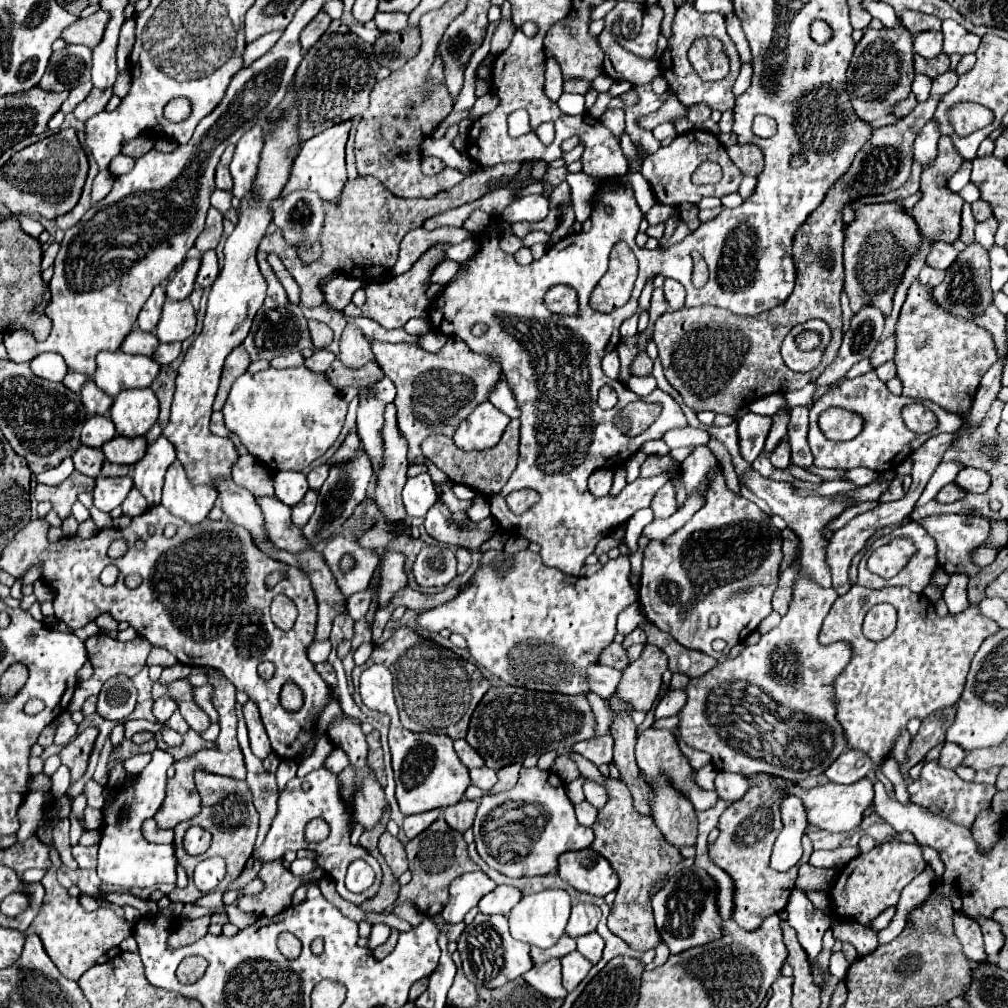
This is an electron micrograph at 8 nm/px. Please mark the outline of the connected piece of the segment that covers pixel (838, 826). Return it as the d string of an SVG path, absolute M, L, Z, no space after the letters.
M864 777L862 781L856 781L852 785L826 783L826 785L818 785L818 787L810 789L810 791L796 787L792 793L796 793L806 803L808 821L812 825L818 825L820 829L826 829L826 831L854 831L854 829L858 829L864 819L864 811L874 801L874 785L868 777Z

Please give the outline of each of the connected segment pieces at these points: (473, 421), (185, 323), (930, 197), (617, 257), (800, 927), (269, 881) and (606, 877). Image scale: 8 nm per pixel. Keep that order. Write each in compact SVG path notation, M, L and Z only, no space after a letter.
M490 401L478 405L466 421L458 427L458 433L454 435L454 443L462 451L484 451L498 445L502 439L502 433L508 425L508 417L494 409Z
M188 299L164 303L162 317L156 327L156 337L162 343L184 341L194 333L194 329L196 329L196 311Z
M940 137L938 157L936 157L934 165L930 165L922 171L922 183L920 183L922 199L912 209L912 217L918 221L920 233L928 239L928 243L936 243L936 241L954 243L960 239L960 229L962 229L960 227L960 221L962 221L960 215L962 215L964 199L958 193L954 193L952 189L948 189L948 179L960 169L960 165L962 165L962 157L952 147L950 137Z
M616 243L610 253L610 267L592 291L590 305L600 313L622 307L632 293L638 275L638 261L626 243Z
M802 889L792 891L786 913L788 913L788 919L786 919L788 925L792 929L796 929L798 941L810 957L814 983L822 985L822 977L814 965L814 957L822 951L822 935L826 933L826 929L830 929L830 917L826 917L822 911L818 911L812 905L812 901L808 899L806 891L802 891Z
M283 857L266 861L258 873L264 881L264 889L258 895L242 895L238 909L254 915L278 915L292 905L292 893L304 879L294 877L282 864Z
M592 849L566 851L558 859L558 873L562 881L570 883L574 889L604 897L618 887L618 875L610 863Z

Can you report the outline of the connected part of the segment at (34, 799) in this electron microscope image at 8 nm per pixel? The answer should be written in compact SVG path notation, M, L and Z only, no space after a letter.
M44 789L44 791L36 791L36 793L28 793L26 801L22 803L22 807L18 809L18 819L20 819L20 829L18 829L18 839L24 841L26 837L30 837L40 825L42 825L42 815L44 815L44 794L48 792L49 789Z

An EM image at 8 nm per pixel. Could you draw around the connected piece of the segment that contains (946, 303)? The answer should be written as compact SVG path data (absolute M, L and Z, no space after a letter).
M978 243L968 245L958 255L958 261L954 261L954 265L946 271L946 279L938 287L932 289L932 297L934 297L936 305L966 321L972 321L972 315L982 315L986 311L986 307L992 303L990 265L988 263L990 263L988 251L982 245L978 245Z

